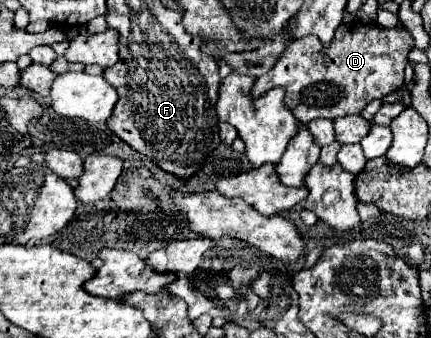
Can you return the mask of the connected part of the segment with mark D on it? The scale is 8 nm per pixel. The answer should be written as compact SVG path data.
M353 20L335 30L333 42L323 48L313 36L291 40L285 54L263 76L257 78L253 94L261 96L273 86L283 86L289 98L297 104L291 106L299 122L307 124L313 118L335 120L349 114L359 114L371 100L397 92L405 84L407 54L415 46L413 36L403 22L395 28L383 28L375 22L365 24Z

